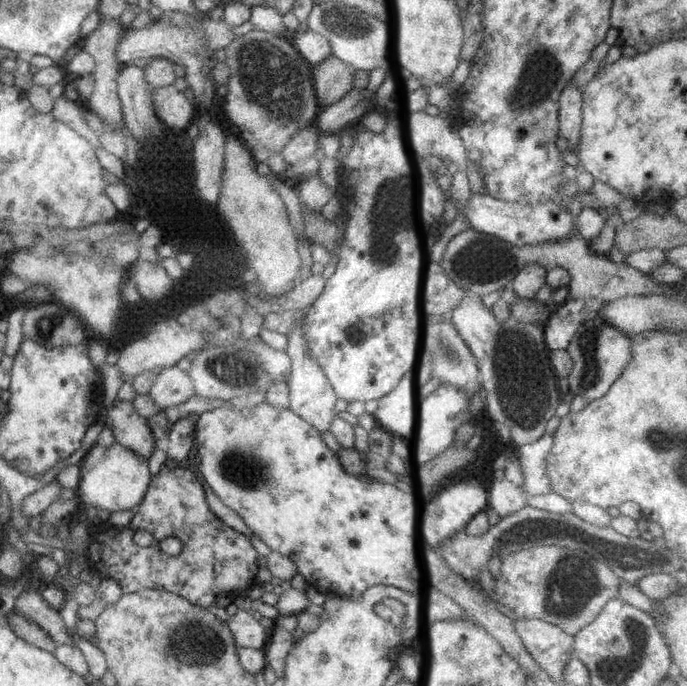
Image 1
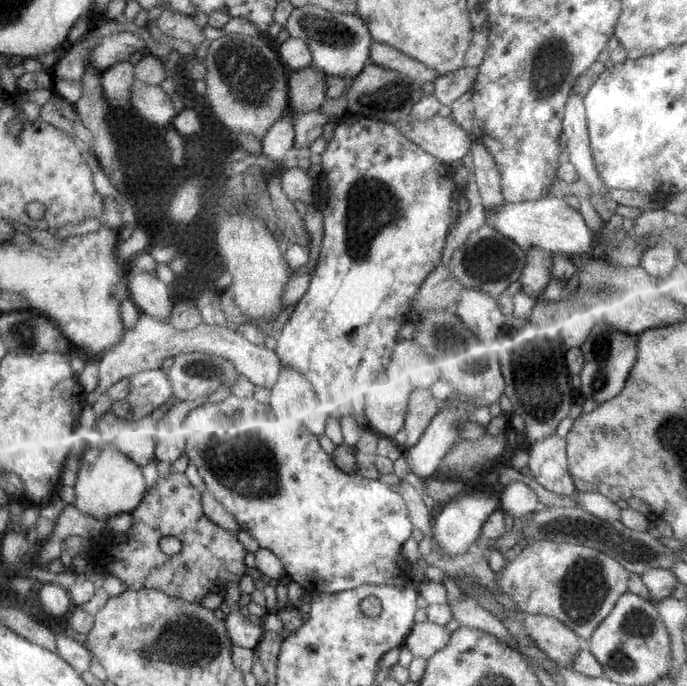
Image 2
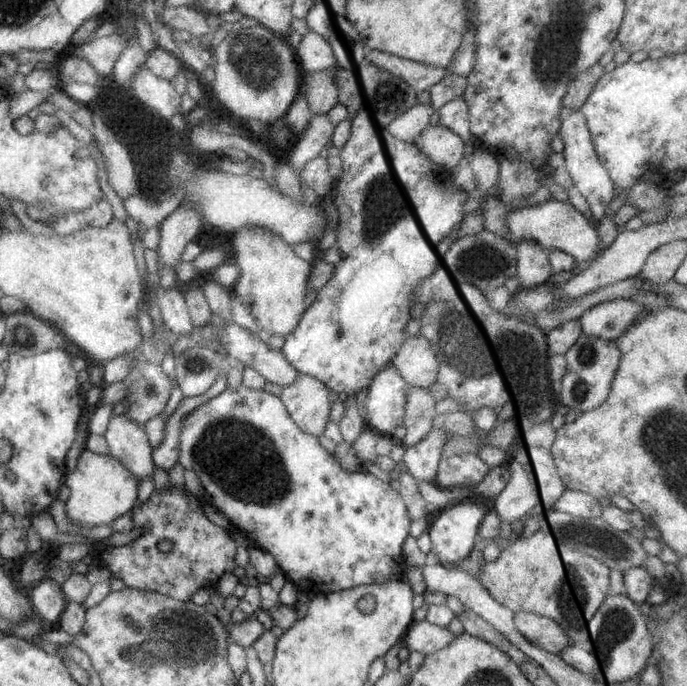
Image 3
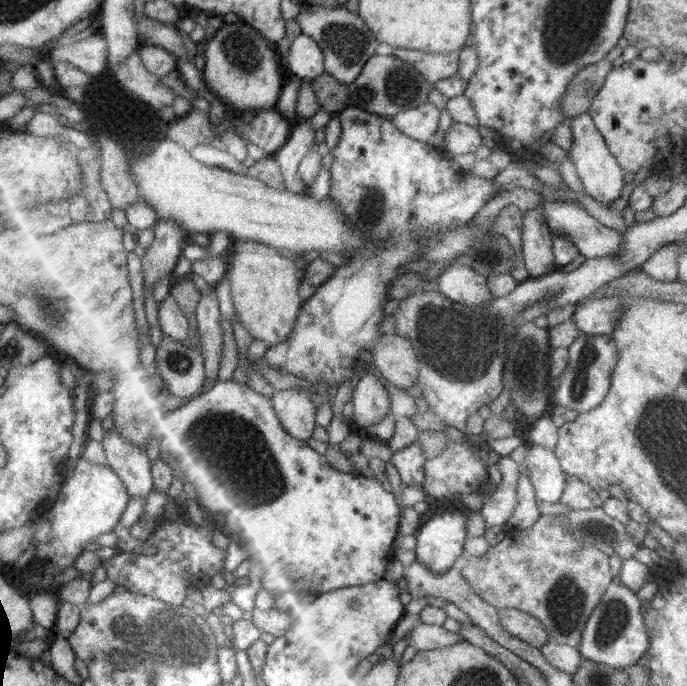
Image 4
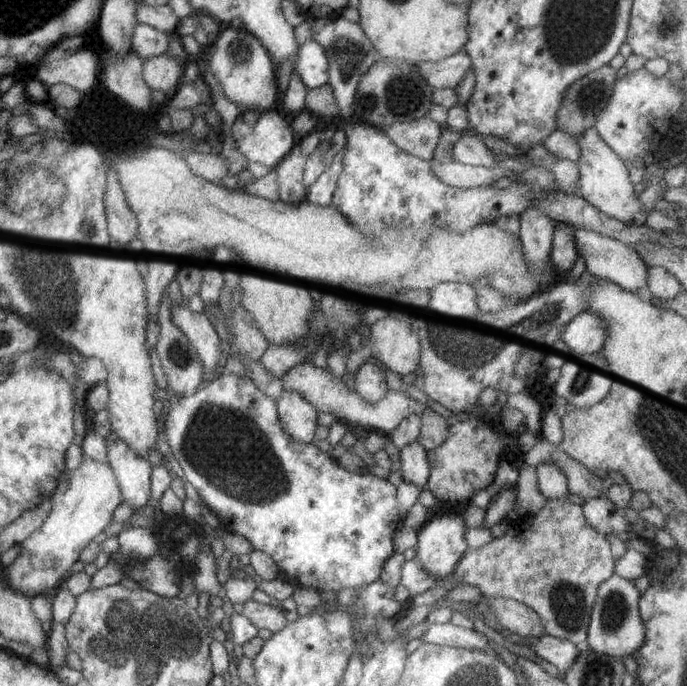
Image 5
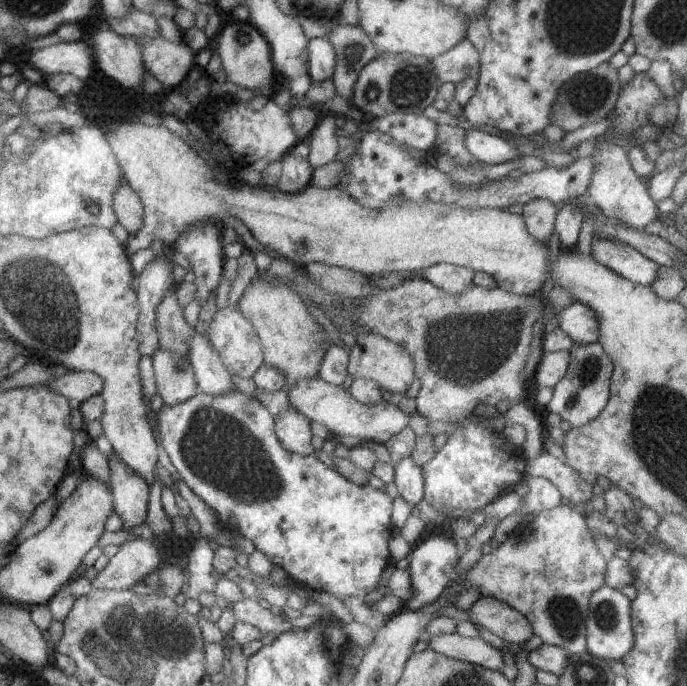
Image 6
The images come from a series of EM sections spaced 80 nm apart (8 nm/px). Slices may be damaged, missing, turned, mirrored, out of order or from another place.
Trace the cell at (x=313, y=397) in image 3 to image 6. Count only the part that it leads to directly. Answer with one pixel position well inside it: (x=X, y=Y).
(x=295, y=431)

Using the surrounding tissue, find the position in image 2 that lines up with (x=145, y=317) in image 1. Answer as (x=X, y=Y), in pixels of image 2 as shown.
(x=134, y=319)

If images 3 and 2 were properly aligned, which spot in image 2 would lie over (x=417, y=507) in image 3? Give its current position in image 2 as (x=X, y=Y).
(x=415, y=509)

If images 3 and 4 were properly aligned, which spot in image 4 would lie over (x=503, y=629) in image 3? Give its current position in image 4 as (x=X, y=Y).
(x=496, y=628)

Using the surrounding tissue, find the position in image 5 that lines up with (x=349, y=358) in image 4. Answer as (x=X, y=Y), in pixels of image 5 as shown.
(x=355, y=345)

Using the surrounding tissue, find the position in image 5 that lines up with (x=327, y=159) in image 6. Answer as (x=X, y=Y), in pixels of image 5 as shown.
(x=324, y=169)

